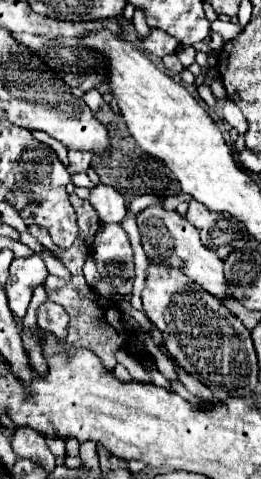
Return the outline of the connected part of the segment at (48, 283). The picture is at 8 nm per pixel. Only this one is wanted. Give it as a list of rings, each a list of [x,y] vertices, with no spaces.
[[[34,224],[28,226],[28,232],[58,257],[68,270],[70,270],[72,276],[76,277],[72,278],[70,282],[66,282],[66,280],[62,280],[62,278],[56,278],[56,276],[48,276],[48,278],[44,280],[44,288],[46,288],[48,300],[62,304],[62,306],[70,312],[70,324],[68,324],[68,336],[66,336],[68,346],[82,346],[82,348],[92,350],[92,352],[102,360],[102,364],[104,364],[108,370],[114,370],[114,364],[116,364],[114,350],[116,350],[116,348],[124,348],[126,342],[128,342],[128,332],[122,328],[120,312],[118,312],[114,300],[100,296],[94,288],[90,288],[90,286],[86,284],[83,274],[83,265],[86,260],[70,260],[68,248],[61,249],[56,246],[46,228]]]

